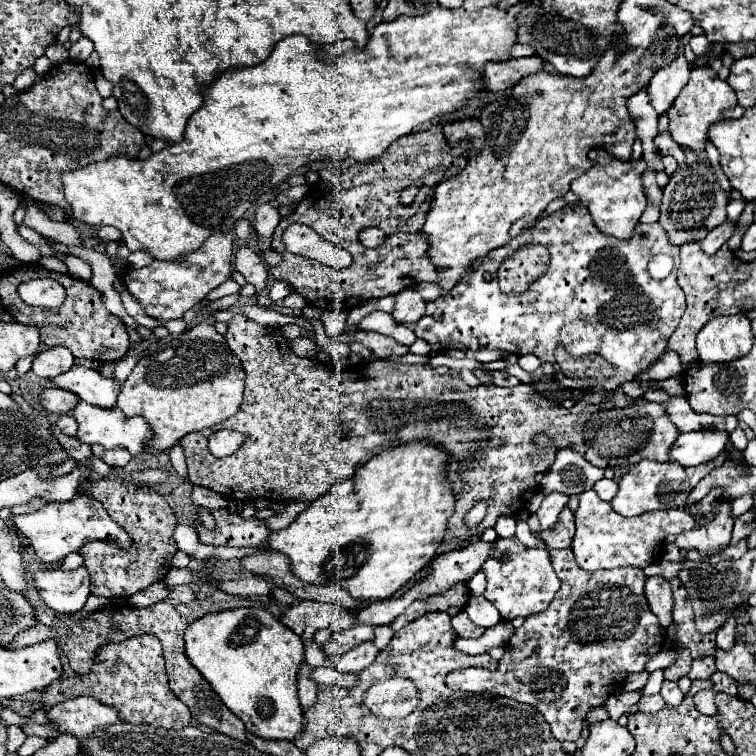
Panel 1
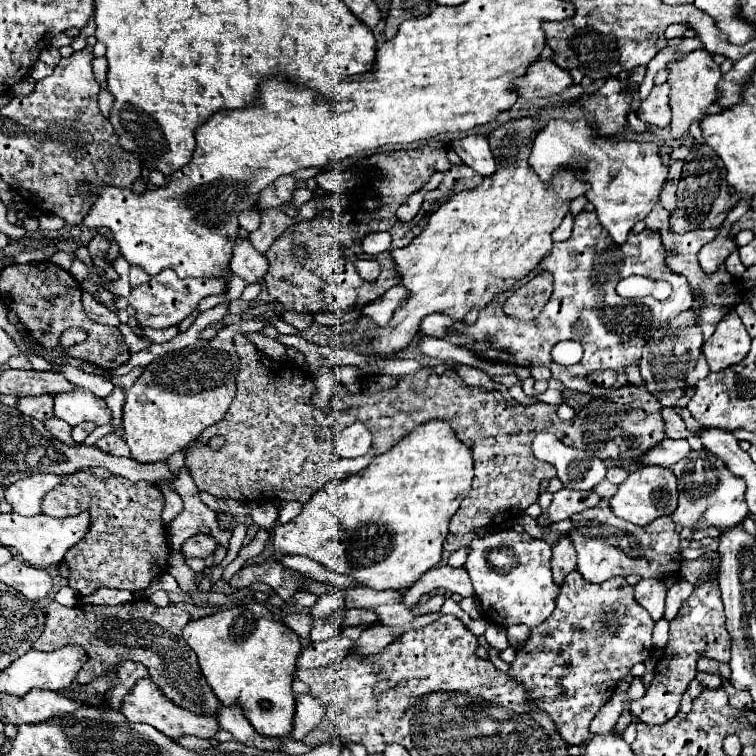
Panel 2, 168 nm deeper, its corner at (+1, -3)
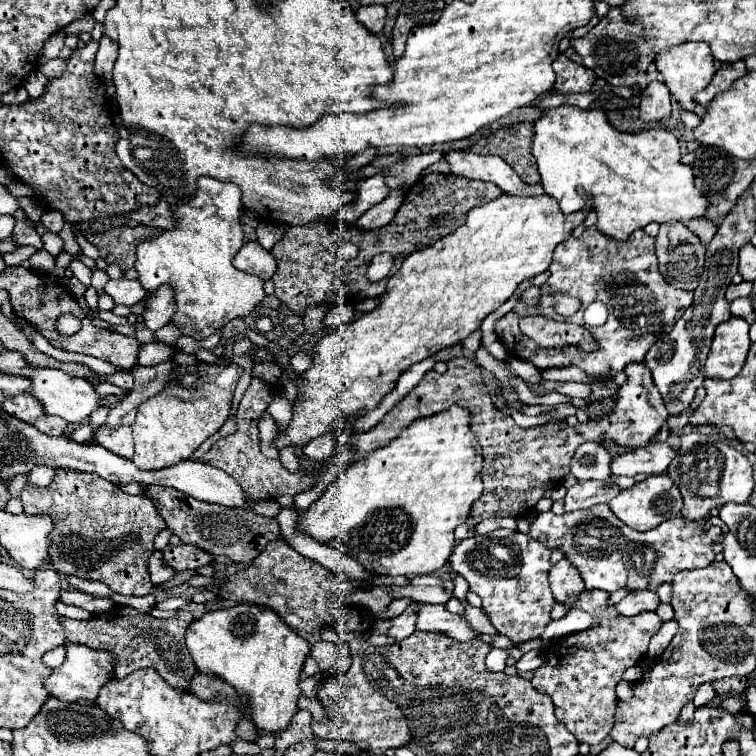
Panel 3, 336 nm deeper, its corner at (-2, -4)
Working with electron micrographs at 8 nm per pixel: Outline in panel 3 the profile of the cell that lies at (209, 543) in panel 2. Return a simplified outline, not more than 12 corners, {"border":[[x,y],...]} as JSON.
{"border":[[167,545],[163,563],[173,571],[197,571],[213,557],[195,545]]}

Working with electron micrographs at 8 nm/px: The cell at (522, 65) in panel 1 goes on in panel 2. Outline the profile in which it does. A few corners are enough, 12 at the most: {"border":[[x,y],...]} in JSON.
{"border":[[536,60],[514,82],[520,98],[560,94],[572,84],[552,60]]}

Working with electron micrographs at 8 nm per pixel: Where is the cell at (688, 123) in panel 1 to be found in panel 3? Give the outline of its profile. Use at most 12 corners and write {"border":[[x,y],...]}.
{"border":[[705,43],[655,57],[671,95],[687,111],[709,85],[715,59]]}

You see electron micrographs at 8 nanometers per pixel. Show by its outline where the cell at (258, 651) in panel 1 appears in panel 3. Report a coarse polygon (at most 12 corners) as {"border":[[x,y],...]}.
{"border":[[273,609],[207,611],[185,643],[261,731],[299,711],[309,643]]}

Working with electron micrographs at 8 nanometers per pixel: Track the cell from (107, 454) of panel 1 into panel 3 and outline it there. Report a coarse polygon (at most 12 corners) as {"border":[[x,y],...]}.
{"border":[[101,425],[95,441],[115,455],[133,457],[129,425]]}

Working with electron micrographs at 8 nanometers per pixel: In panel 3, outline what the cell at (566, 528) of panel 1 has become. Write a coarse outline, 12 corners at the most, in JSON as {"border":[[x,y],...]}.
{"border":[[567,559],[551,567],[555,601],[573,605],[585,589],[579,571]]}

